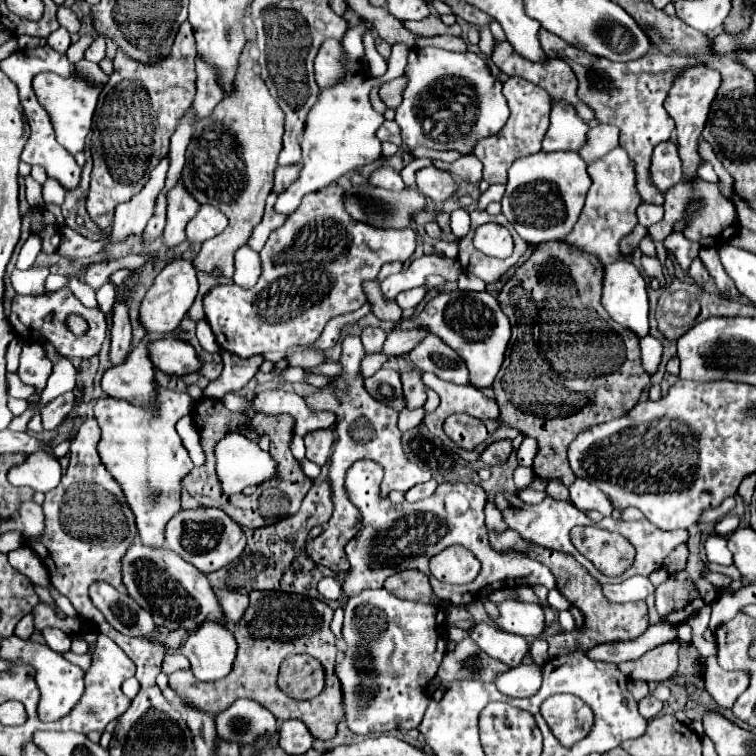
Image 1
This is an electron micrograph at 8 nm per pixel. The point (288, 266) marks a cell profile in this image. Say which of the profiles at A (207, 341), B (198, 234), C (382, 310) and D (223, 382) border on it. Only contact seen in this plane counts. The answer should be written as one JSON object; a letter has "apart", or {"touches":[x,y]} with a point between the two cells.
{"A":{"touches":[212,332]},"B":"apart","C":{"touches":[364,291]},"D":{"touches":[241,356]}}

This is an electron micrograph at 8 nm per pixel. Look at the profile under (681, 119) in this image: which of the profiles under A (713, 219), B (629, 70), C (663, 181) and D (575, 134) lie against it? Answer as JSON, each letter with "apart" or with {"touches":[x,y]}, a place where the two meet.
{"A":{"touches":[690,179]},"B":{"touches":[670,89]},"C":{"touches":[681,161]},"D":"apart"}

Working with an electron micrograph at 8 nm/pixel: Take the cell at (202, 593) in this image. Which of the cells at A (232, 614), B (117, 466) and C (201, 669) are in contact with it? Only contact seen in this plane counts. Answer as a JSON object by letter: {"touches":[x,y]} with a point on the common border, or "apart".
{"A":{"touches":[219,605]},"B":{"touches":[148,545]},"C":{"touches":[207,620]}}

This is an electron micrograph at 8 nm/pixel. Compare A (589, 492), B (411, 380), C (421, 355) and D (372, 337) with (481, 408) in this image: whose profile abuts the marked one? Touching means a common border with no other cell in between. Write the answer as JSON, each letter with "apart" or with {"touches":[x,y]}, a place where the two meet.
{"A":"apart","B":{"touches":[422,381]},"C":{"touches":[444,380]},"D":"apart"}

